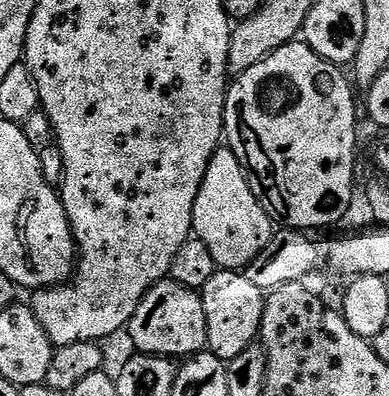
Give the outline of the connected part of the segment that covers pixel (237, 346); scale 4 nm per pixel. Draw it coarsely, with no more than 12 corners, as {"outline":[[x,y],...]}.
{"outline":[[240,271],[206,281],[207,350],[257,342],[266,293]]}

